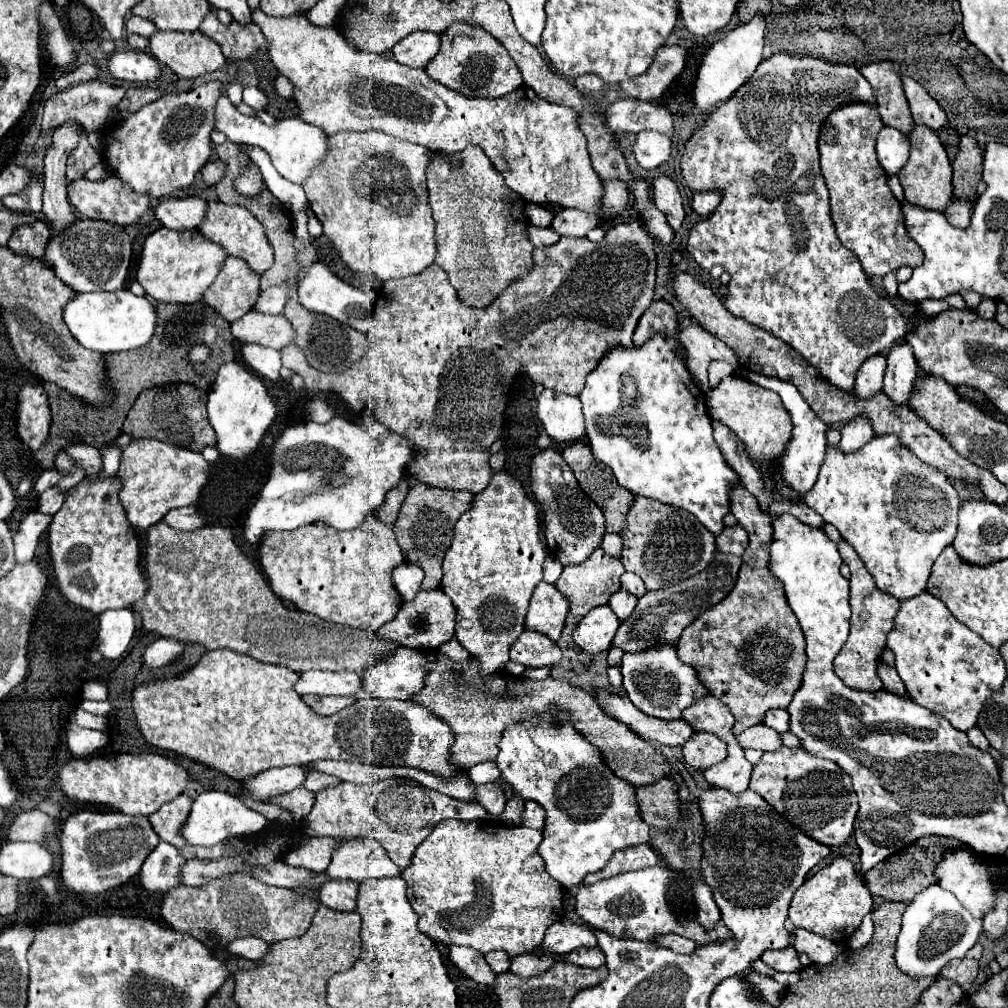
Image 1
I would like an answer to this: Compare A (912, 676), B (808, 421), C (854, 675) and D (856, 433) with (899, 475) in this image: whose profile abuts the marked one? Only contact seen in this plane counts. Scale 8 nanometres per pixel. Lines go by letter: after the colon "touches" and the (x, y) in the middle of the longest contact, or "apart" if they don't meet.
A: touches (913, 596)
B: touches (818, 472)
C: touches (869, 571)
D: touches (856, 450)

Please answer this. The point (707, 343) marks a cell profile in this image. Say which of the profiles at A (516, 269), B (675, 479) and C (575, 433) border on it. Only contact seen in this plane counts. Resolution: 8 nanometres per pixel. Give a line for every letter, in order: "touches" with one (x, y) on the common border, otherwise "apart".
A: apart
B: touches (693, 379)
C: apart

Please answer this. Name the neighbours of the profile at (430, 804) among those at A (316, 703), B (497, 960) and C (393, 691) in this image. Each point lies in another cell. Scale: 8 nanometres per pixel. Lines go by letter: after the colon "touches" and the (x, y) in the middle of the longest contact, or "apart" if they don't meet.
A: apart
B: apart
C: apart

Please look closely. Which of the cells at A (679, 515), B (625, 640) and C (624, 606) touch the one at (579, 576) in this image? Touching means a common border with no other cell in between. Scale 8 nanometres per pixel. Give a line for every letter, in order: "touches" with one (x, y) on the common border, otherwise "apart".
A: touches (622, 564)
B: apart
C: touches (613, 594)

